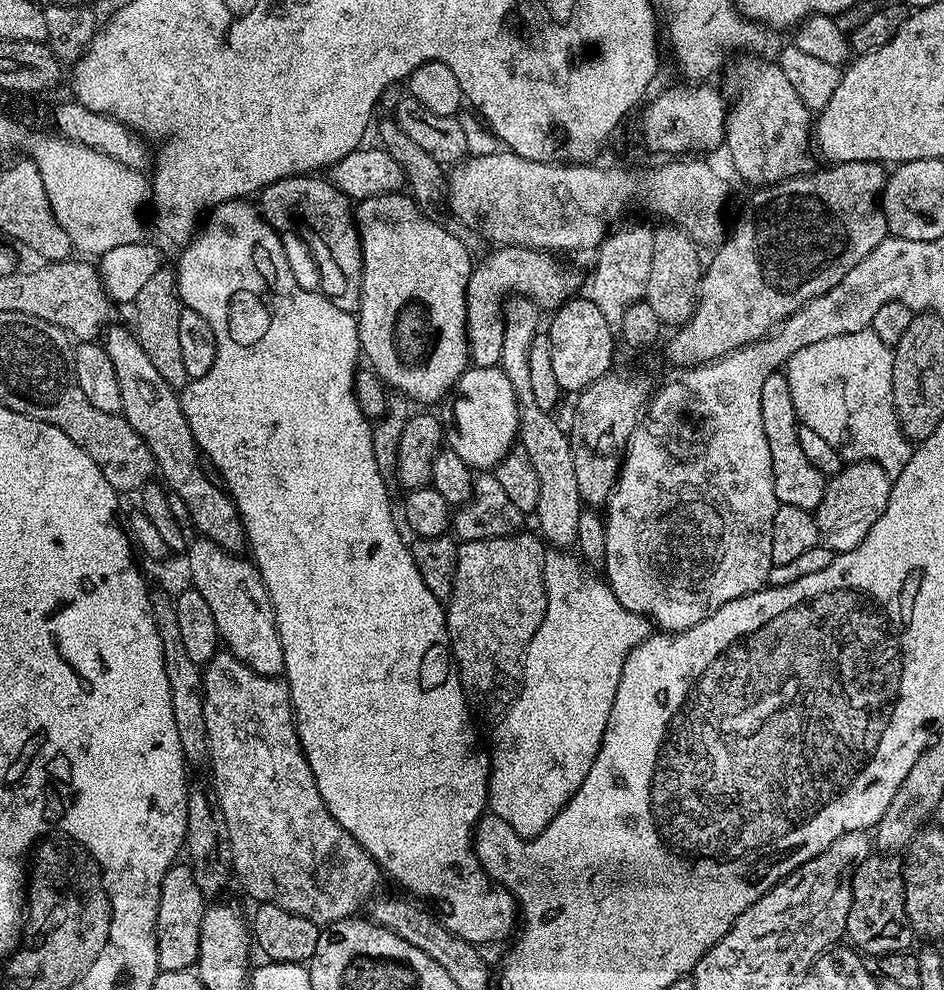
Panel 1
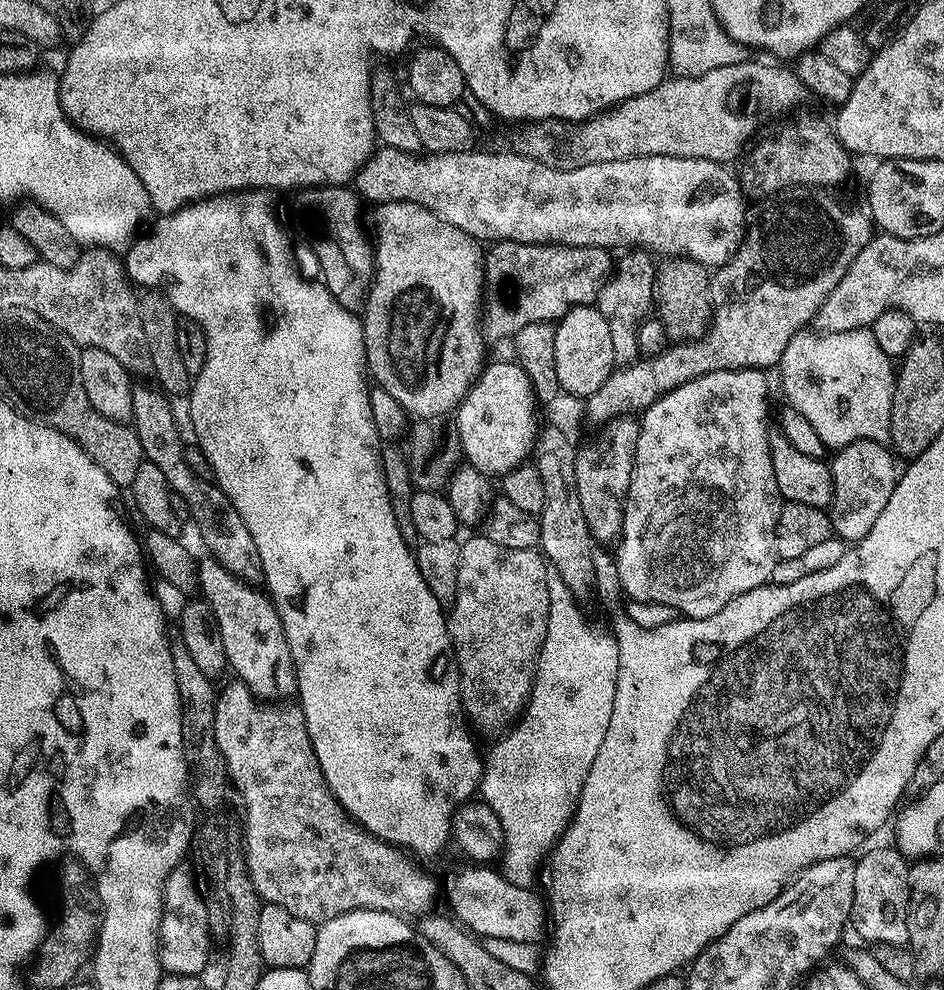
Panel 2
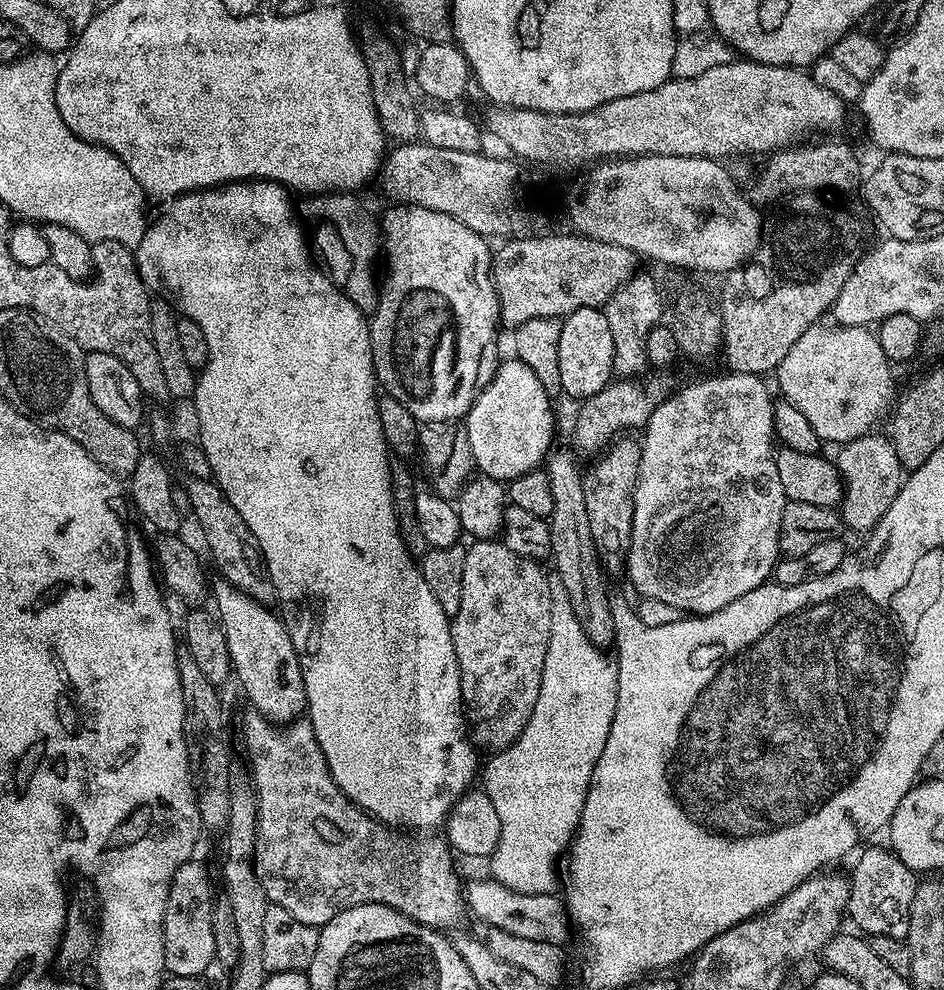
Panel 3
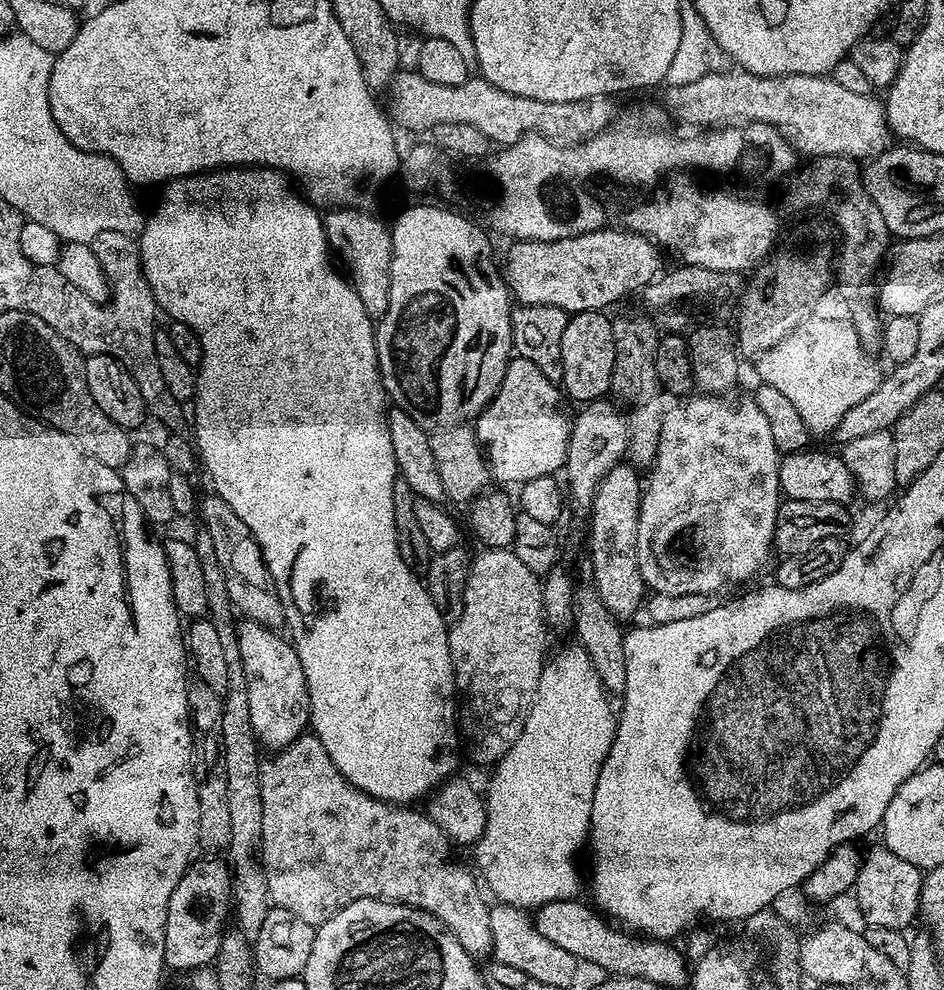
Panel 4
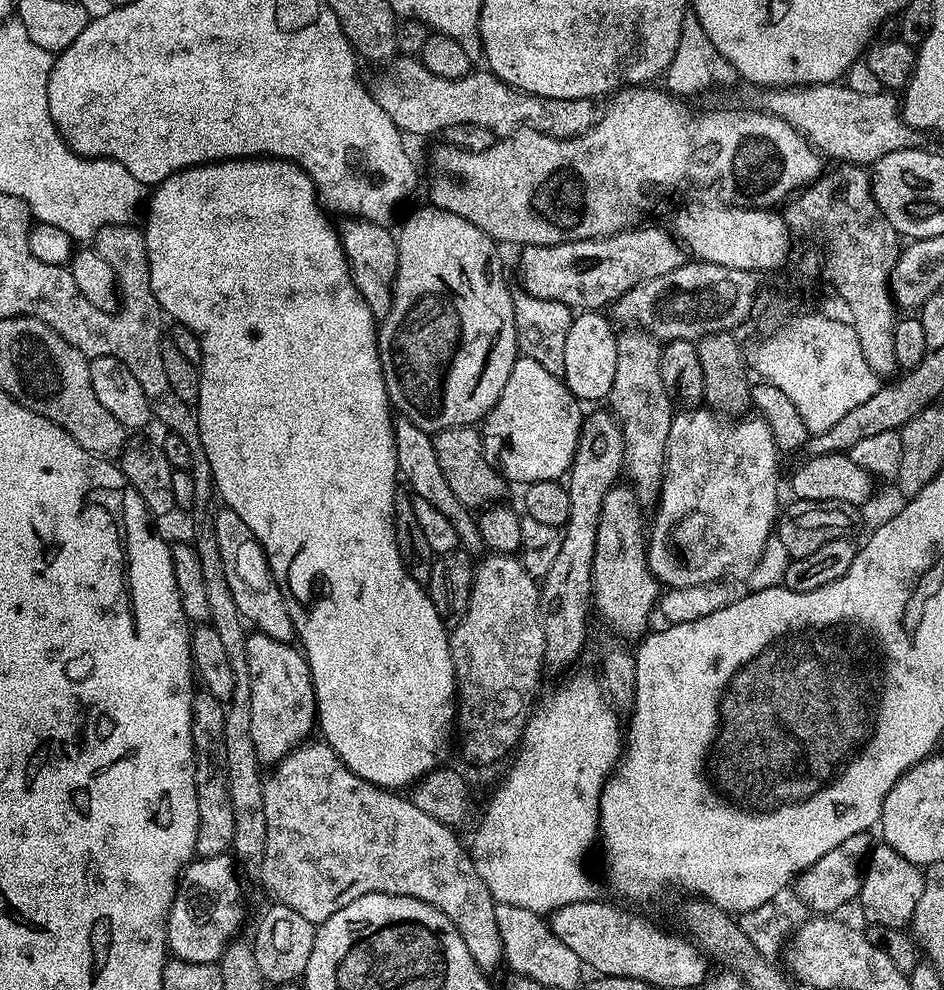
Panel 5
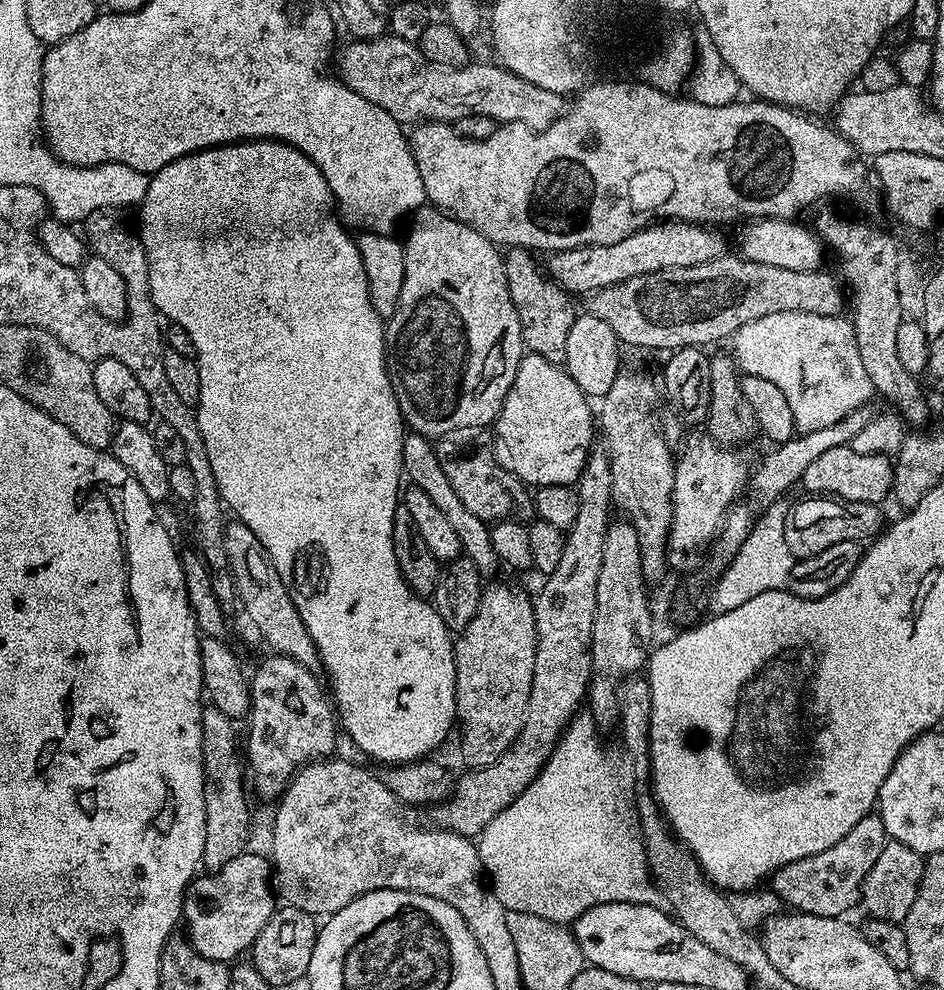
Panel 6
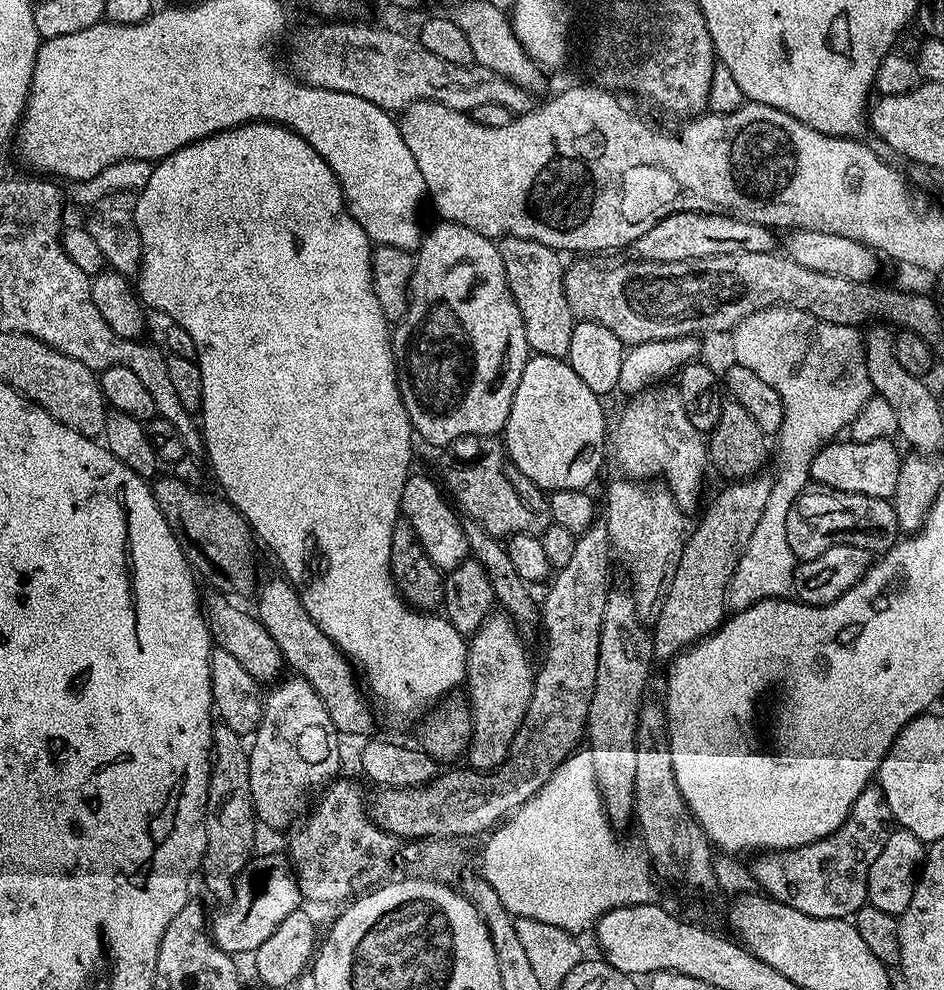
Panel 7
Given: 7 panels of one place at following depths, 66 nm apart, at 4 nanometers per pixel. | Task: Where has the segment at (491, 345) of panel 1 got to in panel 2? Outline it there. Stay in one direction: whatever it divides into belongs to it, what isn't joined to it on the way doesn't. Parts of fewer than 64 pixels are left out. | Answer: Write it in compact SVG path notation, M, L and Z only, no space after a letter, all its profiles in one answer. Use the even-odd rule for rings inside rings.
M495 241L484 254L480 330L485 341L489 345L499 340L511 341L518 330L532 322L559 322L571 308L595 305L596 296L614 267L613 257L608 256L607 248ZM500 300L504 300L509 312L500 312Z

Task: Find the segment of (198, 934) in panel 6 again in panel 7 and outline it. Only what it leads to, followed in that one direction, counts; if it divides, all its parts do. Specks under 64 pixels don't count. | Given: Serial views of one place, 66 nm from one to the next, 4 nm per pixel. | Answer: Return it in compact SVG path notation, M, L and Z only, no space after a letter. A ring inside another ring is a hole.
M284 854L259 856L249 860L248 865L240 871L231 900L221 907L224 909L217 916L211 917L212 942L217 944L223 952L256 953L258 946L262 946L262 942L266 942L266 938L270 938L270 934L278 930L278 925L289 914L294 914L301 907L300 887L289 857Z

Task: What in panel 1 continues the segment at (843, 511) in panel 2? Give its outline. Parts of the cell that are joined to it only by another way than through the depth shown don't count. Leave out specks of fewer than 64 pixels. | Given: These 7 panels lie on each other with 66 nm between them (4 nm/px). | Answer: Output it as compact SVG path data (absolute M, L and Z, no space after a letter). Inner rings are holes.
M858 460L849 463L838 475L831 477L825 483L824 497L814 513L816 525L820 531L820 544L825 548L832 549L836 554L857 548L862 542L862 538L866 538L866 534L870 534L870 526L874 526L874 522L878 522L878 518L882 518L882 514L886 510L886 502L890 502L892 482L893 477L889 476L888 471L882 466L878 466L873 460Z

